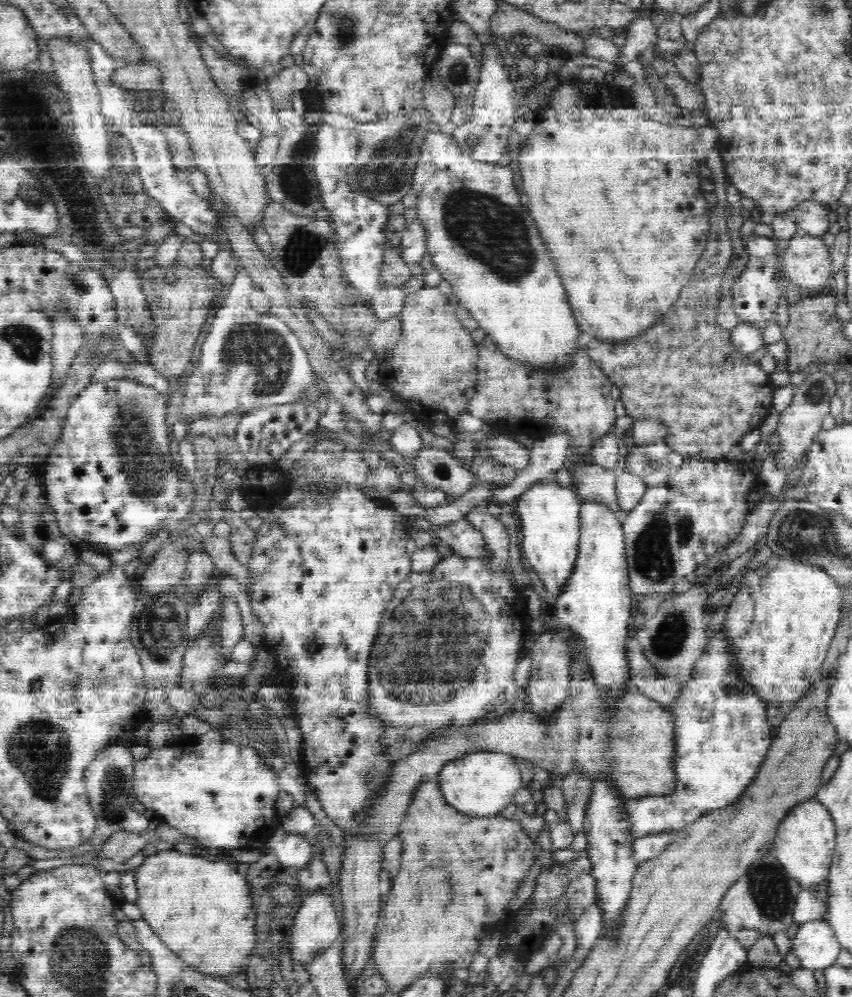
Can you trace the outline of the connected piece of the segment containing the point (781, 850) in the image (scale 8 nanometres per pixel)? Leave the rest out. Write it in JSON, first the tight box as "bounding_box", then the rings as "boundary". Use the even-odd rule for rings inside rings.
{"bounding_box":[770,798,835,889],"boundary":[[[812,798],[796,805],[777,828],[770,850],[776,859],[798,883],[800,888],[818,889],[826,886],[835,854],[835,826],[830,813],[817,799]]]}

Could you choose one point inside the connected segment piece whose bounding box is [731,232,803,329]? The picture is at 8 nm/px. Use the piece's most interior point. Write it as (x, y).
(755, 293)

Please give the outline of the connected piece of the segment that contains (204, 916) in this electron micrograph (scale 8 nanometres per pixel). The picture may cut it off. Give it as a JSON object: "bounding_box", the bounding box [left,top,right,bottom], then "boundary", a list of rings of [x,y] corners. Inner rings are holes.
{"bounding_box":[135,848,258,979],"boundary":[[[175,848],[149,856],[135,872],[141,917],[189,968],[217,979],[238,976],[258,944],[257,911],[246,875],[219,858],[210,861]]]}

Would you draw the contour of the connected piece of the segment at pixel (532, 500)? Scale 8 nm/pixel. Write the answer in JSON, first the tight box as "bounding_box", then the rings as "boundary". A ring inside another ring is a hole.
{"bounding_box":[517,479,581,605],"boundary":[[[554,479],[529,486],[529,489],[525,491],[517,502],[517,514],[520,516],[522,526],[520,551],[527,567],[534,570],[541,585],[544,586],[545,593],[550,597],[548,602],[551,605],[566,592],[566,585],[571,582],[572,574],[575,573],[581,537],[581,505],[572,489],[562,487]]]}

